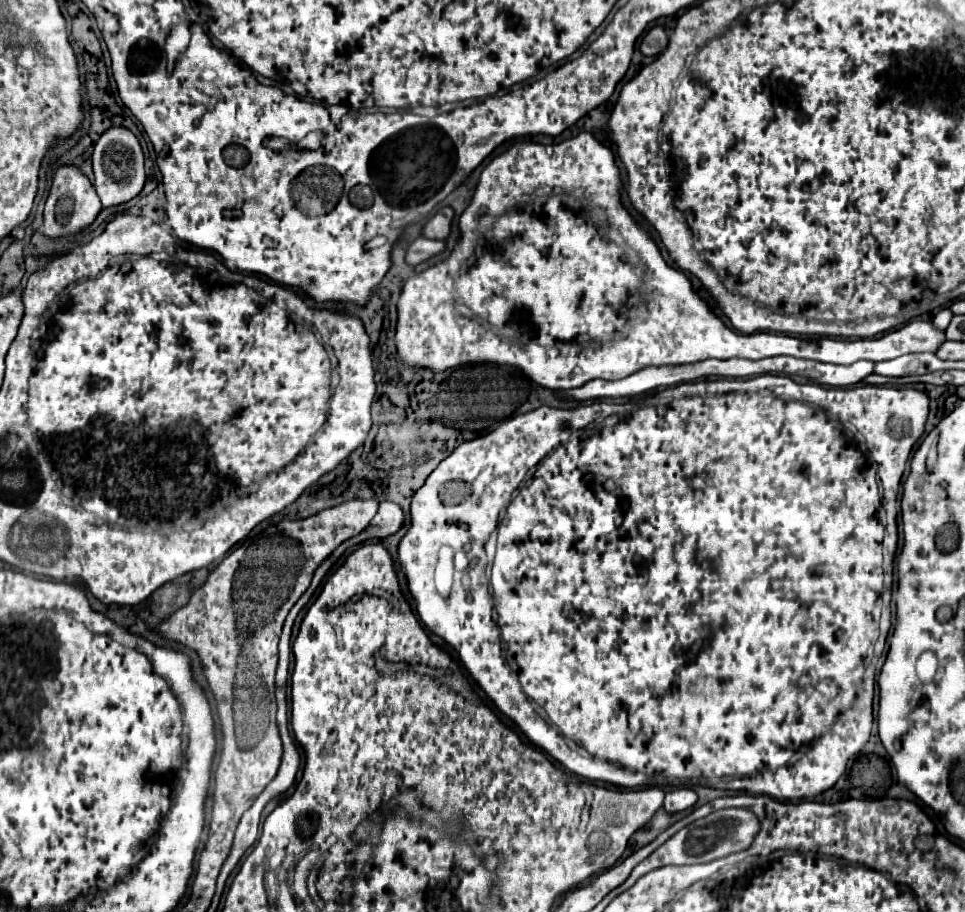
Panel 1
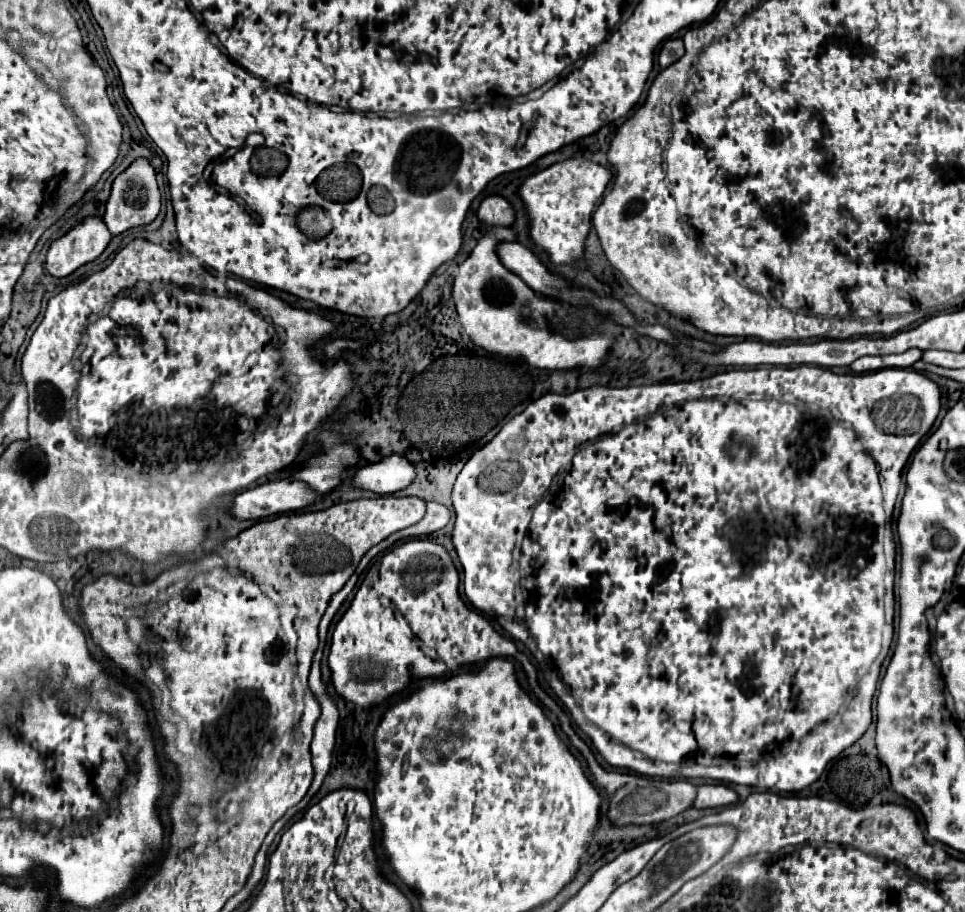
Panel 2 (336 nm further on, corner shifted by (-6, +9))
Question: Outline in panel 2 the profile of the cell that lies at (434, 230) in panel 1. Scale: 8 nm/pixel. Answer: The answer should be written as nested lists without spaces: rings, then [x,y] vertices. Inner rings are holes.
[[[491,195],[491,197],[483,199],[477,215],[485,225],[505,225],[505,227],[509,227],[509,225],[515,223],[513,205],[499,195]]]

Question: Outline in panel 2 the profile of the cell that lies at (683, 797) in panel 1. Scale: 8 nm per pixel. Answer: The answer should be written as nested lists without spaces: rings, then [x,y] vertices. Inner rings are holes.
[[[703,785],[699,787],[695,807],[709,809],[709,807],[721,807],[721,803],[735,805],[737,801],[739,801],[739,795],[729,785]]]

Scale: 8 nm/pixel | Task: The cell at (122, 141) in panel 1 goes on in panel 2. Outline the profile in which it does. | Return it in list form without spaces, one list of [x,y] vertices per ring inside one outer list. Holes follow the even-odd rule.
[[[137,159],[113,183],[111,197],[107,201],[107,211],[105,211],[105,225],[111,231],[111,235],[121,235],[127,229],[153,223],[155,217],[159,215],[159,209],[161,209],[161,193],[157,187],[155,171],[147,159]]]

